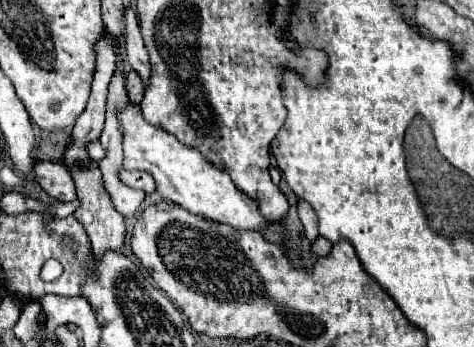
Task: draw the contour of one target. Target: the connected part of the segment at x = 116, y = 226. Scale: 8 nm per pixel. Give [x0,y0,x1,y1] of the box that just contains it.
[69,161,125,257]

